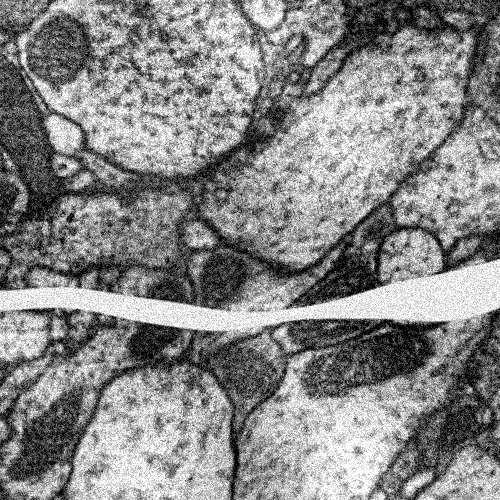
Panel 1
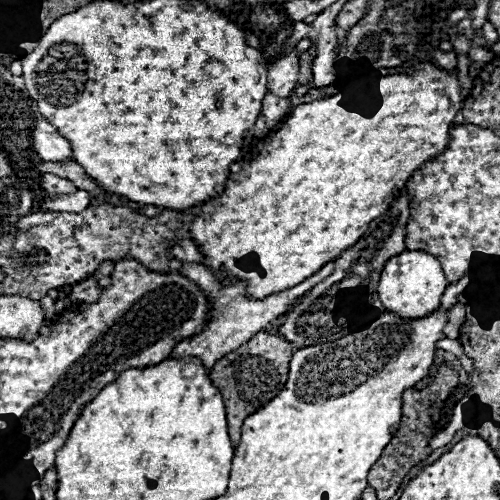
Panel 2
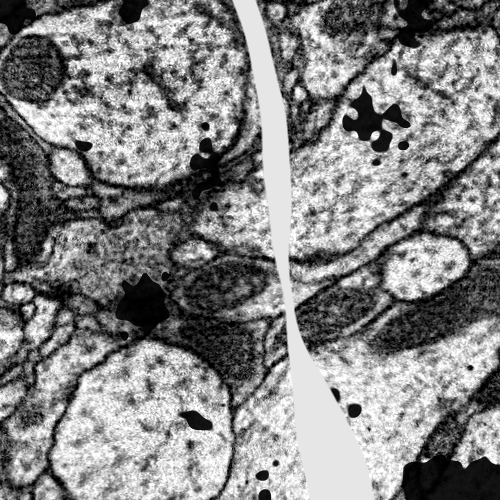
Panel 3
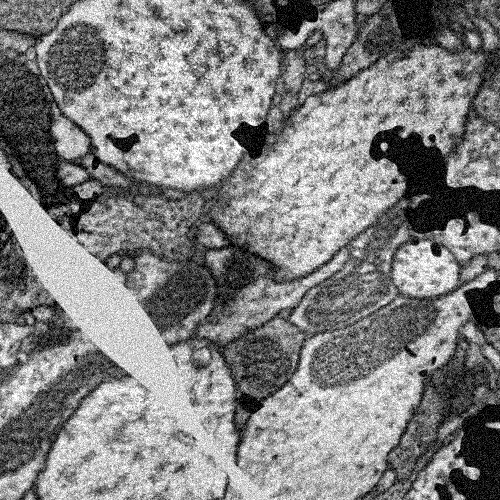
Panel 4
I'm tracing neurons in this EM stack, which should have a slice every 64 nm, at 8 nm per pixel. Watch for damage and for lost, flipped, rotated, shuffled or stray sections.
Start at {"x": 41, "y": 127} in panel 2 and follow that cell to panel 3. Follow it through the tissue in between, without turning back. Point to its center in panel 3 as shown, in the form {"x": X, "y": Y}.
{"x": 67, "y": 166}

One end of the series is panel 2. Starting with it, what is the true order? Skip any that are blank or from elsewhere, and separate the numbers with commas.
2, 4, 1, 3

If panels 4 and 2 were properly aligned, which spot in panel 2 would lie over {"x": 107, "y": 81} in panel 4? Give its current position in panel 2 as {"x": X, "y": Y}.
{"x": 93, "y": 94}

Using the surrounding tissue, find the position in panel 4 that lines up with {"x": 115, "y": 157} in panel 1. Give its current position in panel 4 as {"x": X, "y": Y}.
{"x": 130, "y": 164}

